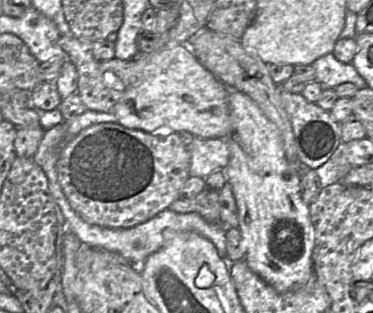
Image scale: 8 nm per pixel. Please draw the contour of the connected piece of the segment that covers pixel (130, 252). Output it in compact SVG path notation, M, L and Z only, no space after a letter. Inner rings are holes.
M59 146L49 155L42 168L47 176L50 192L62 211L66 221L66 227L72 231L82 243L96 249L105 249L110 252L119 253L132 264L140 265L149 255L158 251L172 233L194 231L209 239L216 246L218 254L226 258L226 227L222 224L210 223L196 212L178 213L167 208L149 220L131 228L107 228L85 221L72 208L62 190L57 173L58 158Z

